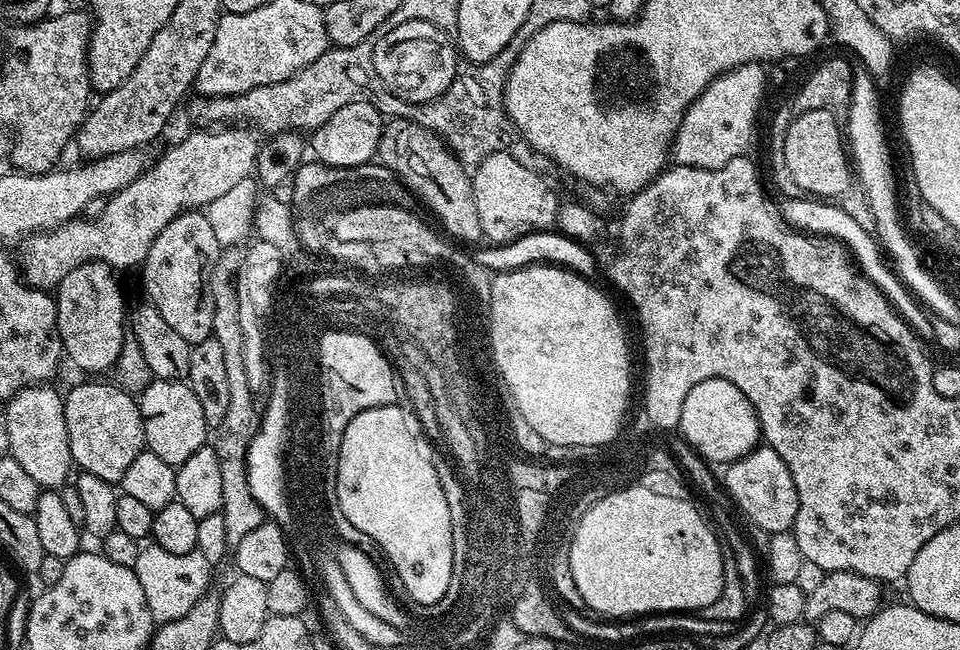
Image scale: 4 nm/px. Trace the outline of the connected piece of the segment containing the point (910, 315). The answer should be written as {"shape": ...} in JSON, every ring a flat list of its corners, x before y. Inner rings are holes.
{"shape":[[784,198,780,204,784,220,793,228,811,235,818,235,822,238,840,241,853,256,857,267,874,284,906,322,912,320,927,319,927,311,917,302,911,291,905,286,904,282,891,270,891,267,884,264,877,239,865,232,844,210,832,202,806,198,802,200]]}

